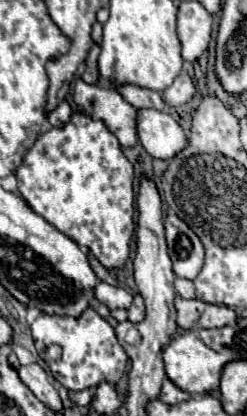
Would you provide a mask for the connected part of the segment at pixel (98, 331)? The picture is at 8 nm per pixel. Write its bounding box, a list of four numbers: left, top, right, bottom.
[30,307,128,391]

